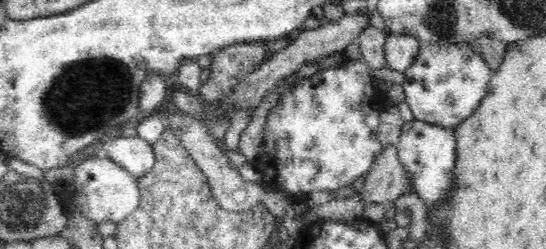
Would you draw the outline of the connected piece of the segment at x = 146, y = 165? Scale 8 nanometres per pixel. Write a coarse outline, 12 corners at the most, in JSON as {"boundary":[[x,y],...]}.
{"boundary":[[137,134],[113,136],[105,156],[138,179],[156,161],[152,144]]}

